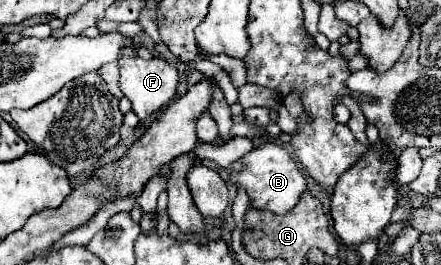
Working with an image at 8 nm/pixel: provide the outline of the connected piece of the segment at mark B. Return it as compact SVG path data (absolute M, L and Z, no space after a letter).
M271 142L253 148L249 154L245 154L239 160L239 172L237 172L237 164L231 164L229 182L235 188L243 188L249 194L251 208L269 210L273 214L289 212L299 202L299 196L307 190L307 178L301 172L299 164L287 154L285 148Z

